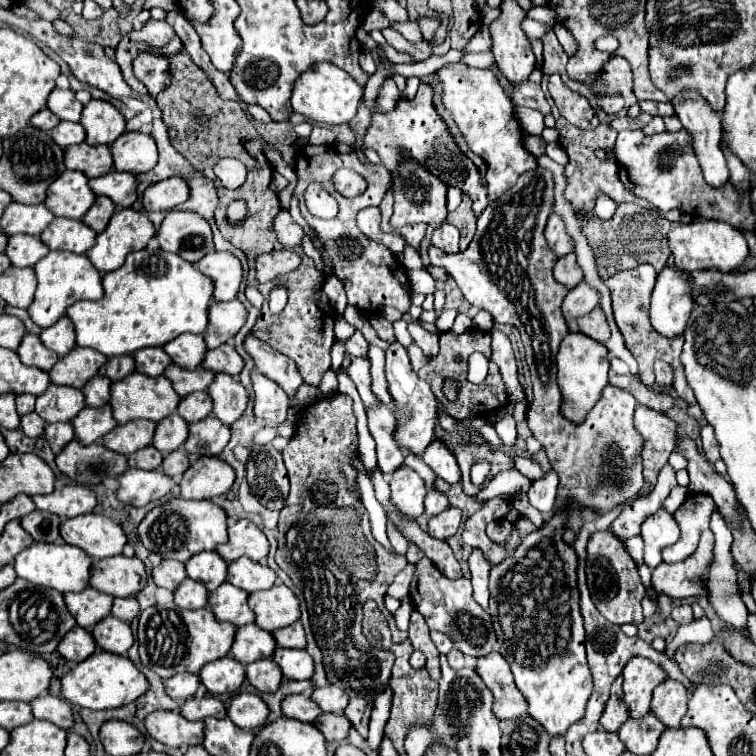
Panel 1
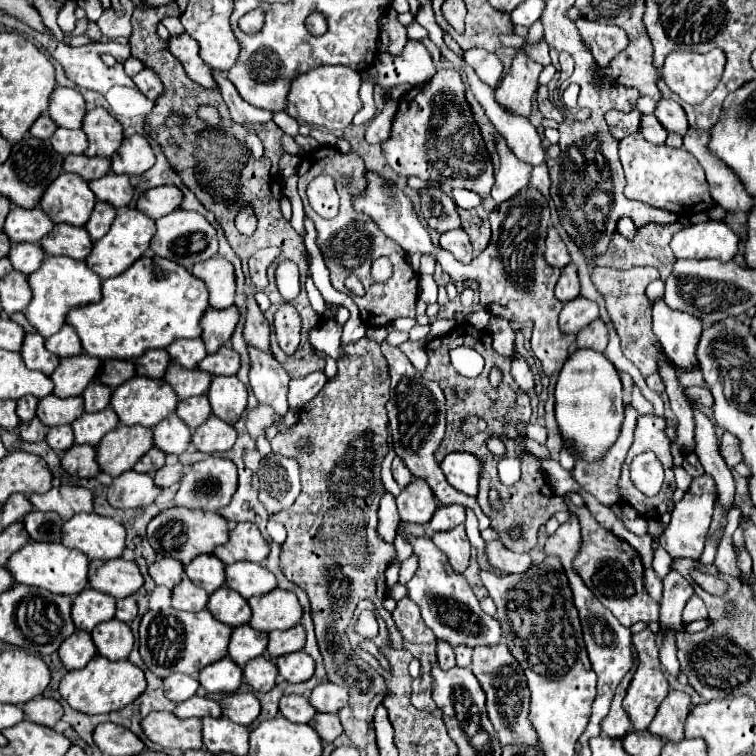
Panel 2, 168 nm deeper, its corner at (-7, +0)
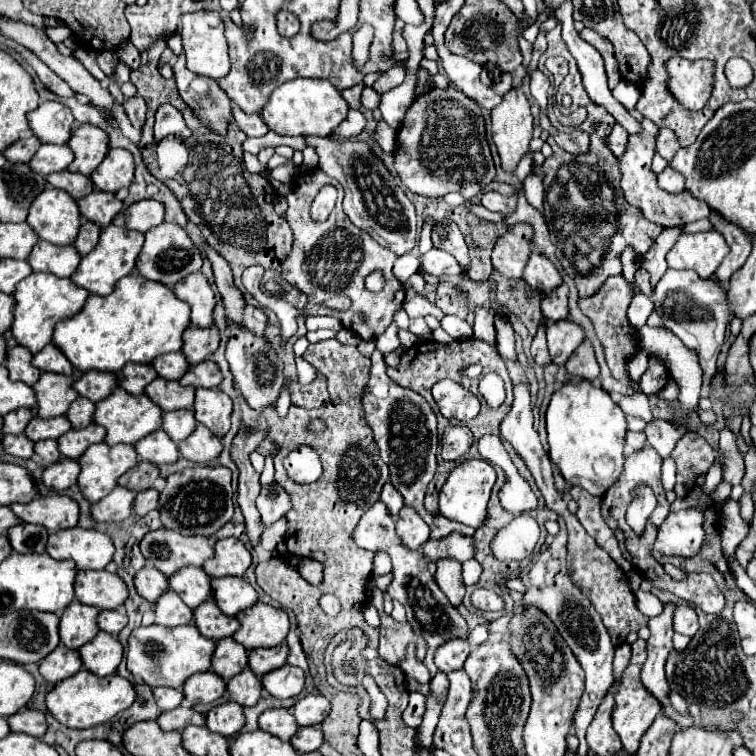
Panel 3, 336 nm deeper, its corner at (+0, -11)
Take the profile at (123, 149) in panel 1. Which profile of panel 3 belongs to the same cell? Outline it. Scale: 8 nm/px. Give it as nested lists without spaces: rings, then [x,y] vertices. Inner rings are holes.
[[[110,149],[106,159],[90,175],[100,191],[116,193],[122,187],[130,187],[134,181],[134,157],[126,149]]]

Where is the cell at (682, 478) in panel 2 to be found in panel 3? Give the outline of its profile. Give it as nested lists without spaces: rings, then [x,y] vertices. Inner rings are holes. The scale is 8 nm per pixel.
[[[666,459],[662,465],[662,485],[666,491],[672,491],[676,485],[676,465],[672,459]]]

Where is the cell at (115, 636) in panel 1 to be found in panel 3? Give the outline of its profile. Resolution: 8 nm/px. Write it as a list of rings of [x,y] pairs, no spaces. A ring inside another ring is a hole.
[[[100,631],[92,641],[82,645],[78,649],[78,653],[88,671],[92,671],[98,677],[106,677],[106,675],[116,673],[116,669],[122,661],[124,647],[120,645],[120,641],[116,637]]]

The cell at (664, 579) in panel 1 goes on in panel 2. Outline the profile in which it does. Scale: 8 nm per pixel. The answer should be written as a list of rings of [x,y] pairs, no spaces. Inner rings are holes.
[[[671,570],[665,580],[665,592],[663,592],[663,600],[659,602],[661,606],[661,614],[659,614],[659,634],[663,636],[667,630],[679,632],[683,622],[681,622],[681,612],[689,600],[689,596],[693,596],[693,588],[691,584],[675,570]]]

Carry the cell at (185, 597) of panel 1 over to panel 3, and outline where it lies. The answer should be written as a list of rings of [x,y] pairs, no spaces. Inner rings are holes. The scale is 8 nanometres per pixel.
[[[166,591],[158,601],[156,601],[156,623],[164,627],[178,627],[178,625],[188,625],[192,623],[194,609],[190,609],[176,591]]]

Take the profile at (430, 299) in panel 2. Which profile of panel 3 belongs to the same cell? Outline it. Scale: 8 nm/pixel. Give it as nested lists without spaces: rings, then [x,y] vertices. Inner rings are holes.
[[[444,315],[442,319],[440,319],[440,327],[450,335],[450,337],[454,337],[454,339],[470,339],[472,337],[472,327],[464,321],[464,319],[460,319],[460,317],[454,317],[454,315]],[[444,317],[448,317],[446,321],[446,325],[442,323],[444,321]]]

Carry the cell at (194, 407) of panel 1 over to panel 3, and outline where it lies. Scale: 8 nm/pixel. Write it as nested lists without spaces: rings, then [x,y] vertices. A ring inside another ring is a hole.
[[[180,409],[180,411],[164,413],[162,429],[170,435],[170,439],[174,443],[180,443],[182,439],[186,439],[196,429],[194,411],[192,409]]]

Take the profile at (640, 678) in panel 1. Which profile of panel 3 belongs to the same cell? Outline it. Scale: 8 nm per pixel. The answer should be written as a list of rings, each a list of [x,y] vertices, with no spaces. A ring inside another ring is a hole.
[[[637,639],[636,643],[632,645],[632,659],[630,659],[630,667],[624,671],[622,683],[618,687],[616,693],[616,707],[612,711],[612,723],[616,733],[622,739],[622,745],[628,753],[636,753],[640,747],[640,739],[646,733],[646,729],[652,725],[654,717],[660,713],[662,705],[658,703],[658,699],[654,699],[654,695],[650,695],[650,691],[646,691],[646,687],[642,687],[640,681],[640,673],[642,673],[642,663],[646,661],[646,641],[644,639]]]

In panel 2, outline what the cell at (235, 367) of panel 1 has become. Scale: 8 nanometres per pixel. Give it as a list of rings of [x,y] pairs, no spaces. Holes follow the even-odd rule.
[[[221,346],[215,354],[205,356],[197,368],[209,372],[211,376],[233,376],[239,370],[239,354],[233,348]]]

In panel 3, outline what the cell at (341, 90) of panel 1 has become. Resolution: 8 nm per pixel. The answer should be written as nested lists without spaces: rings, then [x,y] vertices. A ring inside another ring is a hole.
[[[294,79],[282,83],[272,95],[266,107],[260,111],[266,125],[278,135],[314,135],[330,137],[334,129],[346,119],[348,103],[342,93],[326,79]]]

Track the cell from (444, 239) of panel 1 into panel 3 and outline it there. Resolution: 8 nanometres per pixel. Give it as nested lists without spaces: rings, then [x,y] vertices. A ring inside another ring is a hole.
[[[430,249],[428,253],[424,253],[422,255],[422,267],[426,273],[436,275],[436,277],[462,275],[462,269],[458,267],[456,259],[442,249]]]

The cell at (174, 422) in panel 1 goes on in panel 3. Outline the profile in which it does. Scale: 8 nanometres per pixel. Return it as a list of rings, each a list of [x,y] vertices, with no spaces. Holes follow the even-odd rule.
[[[158,429],[154,433],[150,433],[146,439],[140,439],[136,445],[138,455],[144,461],[150,461],[154,465],[162,465],[162,463],[176,463],[180,457],[178,445],[166,435],[166,431]]]

